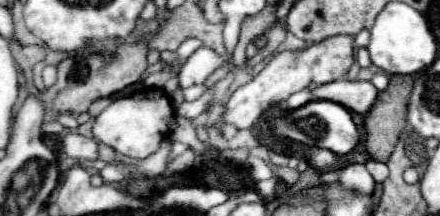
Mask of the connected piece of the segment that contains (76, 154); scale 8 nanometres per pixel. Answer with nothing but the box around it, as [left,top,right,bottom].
[62,133,98,161]

